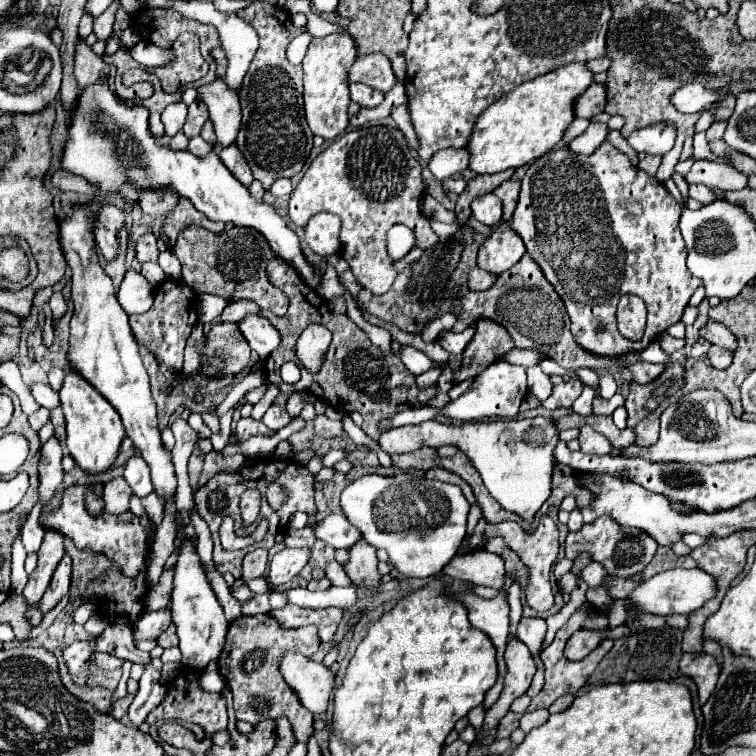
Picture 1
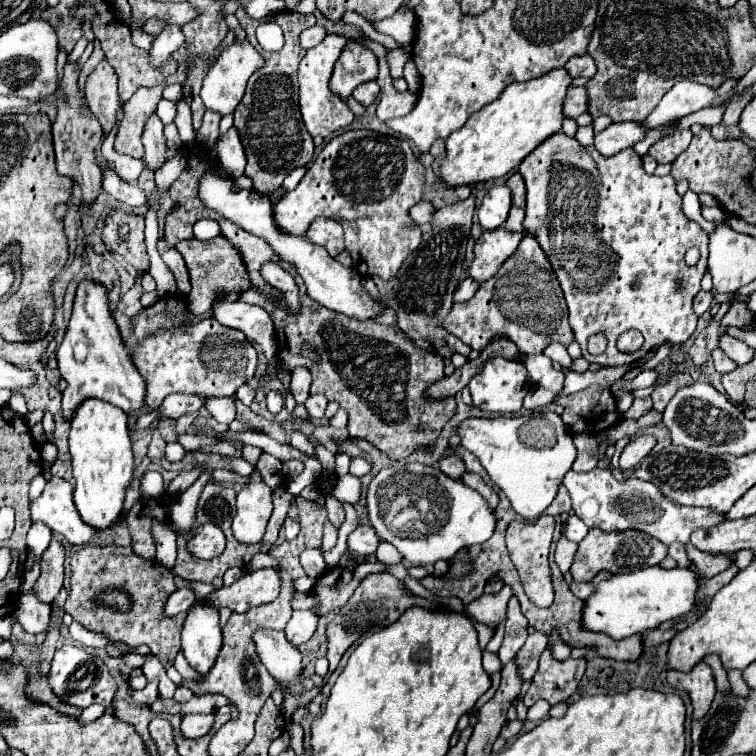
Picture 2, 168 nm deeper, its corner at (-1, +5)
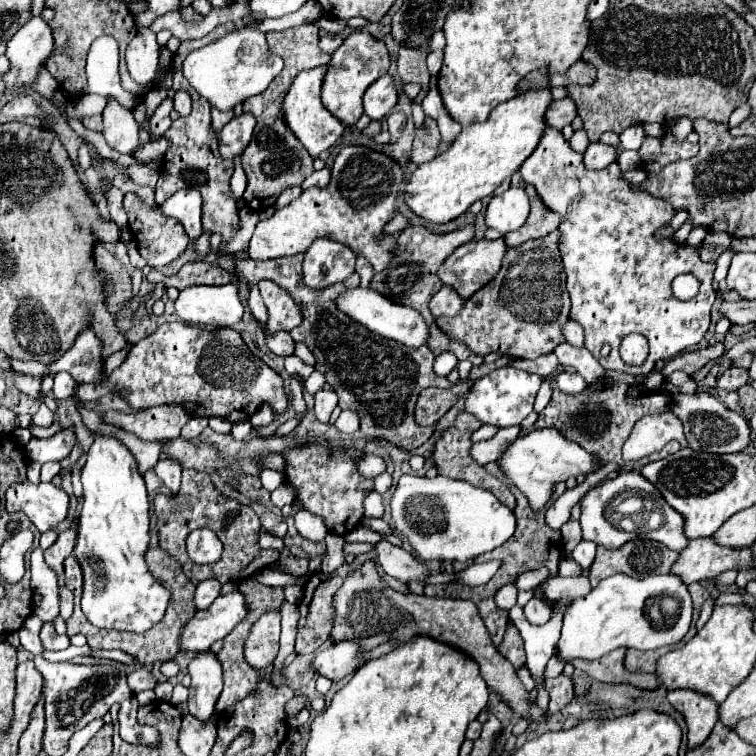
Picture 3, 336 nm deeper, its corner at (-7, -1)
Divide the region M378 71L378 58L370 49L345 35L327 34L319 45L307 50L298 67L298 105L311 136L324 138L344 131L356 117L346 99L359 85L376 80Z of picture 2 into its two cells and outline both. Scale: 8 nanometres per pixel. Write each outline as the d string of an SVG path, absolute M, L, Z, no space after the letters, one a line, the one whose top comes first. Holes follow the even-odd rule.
M330 34L311 50L306 51L305 57L301 60L298 67L298 105L301 110L302 120L305 128L316 137L329 137L333 133L342 132L348 127L356 115L351 111L347 100L341 99L333 90L330 89L330 77L337 58L345 48L348 38L345 35Z
M349 38L333 68L330 89L346 100L359 85L376 80L378 71L378 58L357 40Z

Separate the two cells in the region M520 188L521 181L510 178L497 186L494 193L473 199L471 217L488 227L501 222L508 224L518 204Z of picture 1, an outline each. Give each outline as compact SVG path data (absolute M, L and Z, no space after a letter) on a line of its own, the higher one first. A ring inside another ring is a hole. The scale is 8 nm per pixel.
M510 178L506 182L497 186L494 194L500 198L503 204L503 223L508 224L513 218L516 206L518 204L521 181Z
M494 193L473 199L471 211L471 217L474 217L481 225L494 227L495 224L503 221L503 204Z

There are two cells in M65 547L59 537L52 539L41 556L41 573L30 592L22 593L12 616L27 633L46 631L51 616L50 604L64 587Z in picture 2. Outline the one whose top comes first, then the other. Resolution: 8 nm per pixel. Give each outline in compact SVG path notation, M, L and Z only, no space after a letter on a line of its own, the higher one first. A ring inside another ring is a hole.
M55 536L41 556L41 573L33 590L43 603L51 604L64 587L65 550L59 537Z
M34 590L22 593L17 600L15 612L12 616L22 625L27 633L39 634L46 631L51 616L51 607L48 603L43 603Z

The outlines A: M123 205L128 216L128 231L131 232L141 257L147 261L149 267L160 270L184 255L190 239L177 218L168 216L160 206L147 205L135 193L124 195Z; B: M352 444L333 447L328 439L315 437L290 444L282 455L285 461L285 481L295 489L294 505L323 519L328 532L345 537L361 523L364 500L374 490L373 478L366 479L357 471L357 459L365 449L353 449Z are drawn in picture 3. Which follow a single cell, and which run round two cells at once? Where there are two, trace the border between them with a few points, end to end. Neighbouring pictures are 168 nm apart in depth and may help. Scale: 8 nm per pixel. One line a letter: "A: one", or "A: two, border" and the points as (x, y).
A: one
B: one

